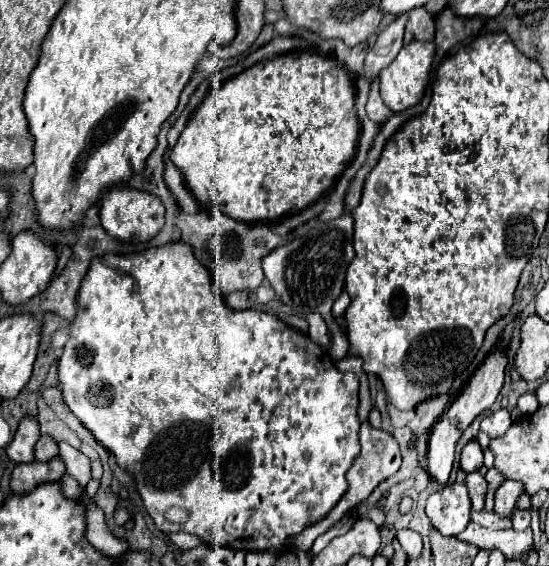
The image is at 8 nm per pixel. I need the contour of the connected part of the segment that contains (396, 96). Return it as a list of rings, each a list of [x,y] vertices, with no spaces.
[[[413,40],[411,44],[405,44],[399,50],[397,58],[389,66],[385,66],[385,70],[381,70],[381,74],[379,74],[379,80],[381,80],[381,98],[383,98],[383,102],[393,112],[407,110],[407,108],[415,106],[425,96],[425,88],[429,84],[429,74],[431,74],[433,58],[435,58],[435,42]]]

